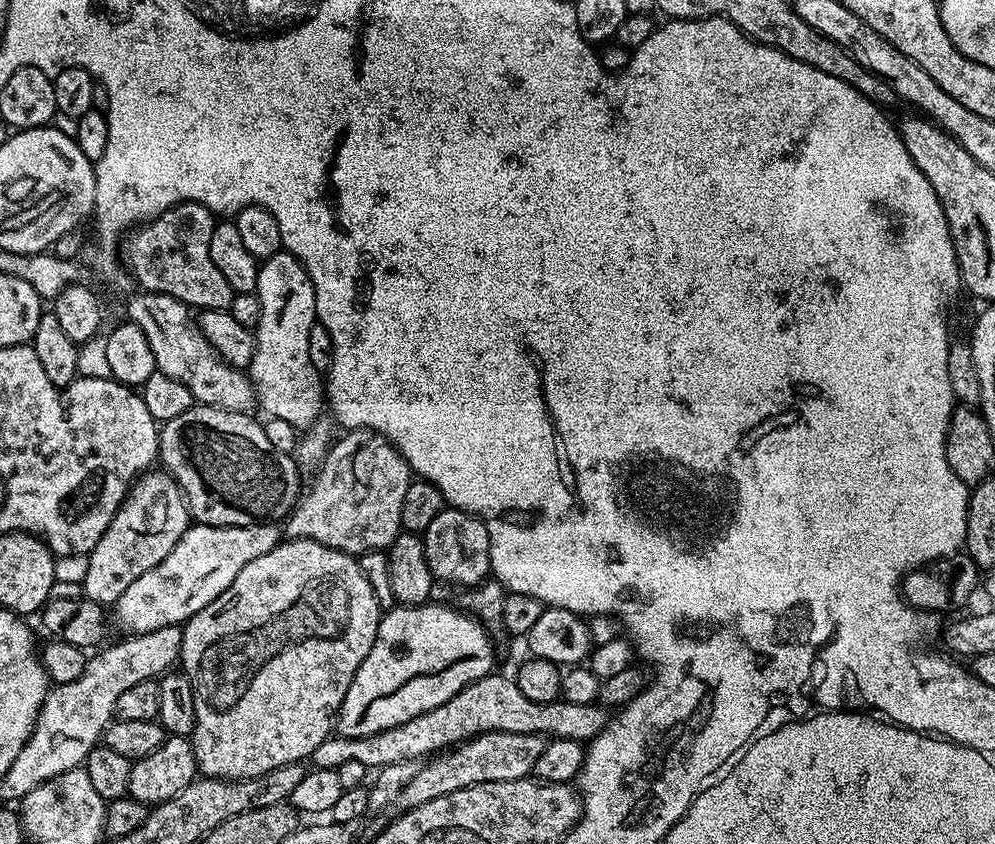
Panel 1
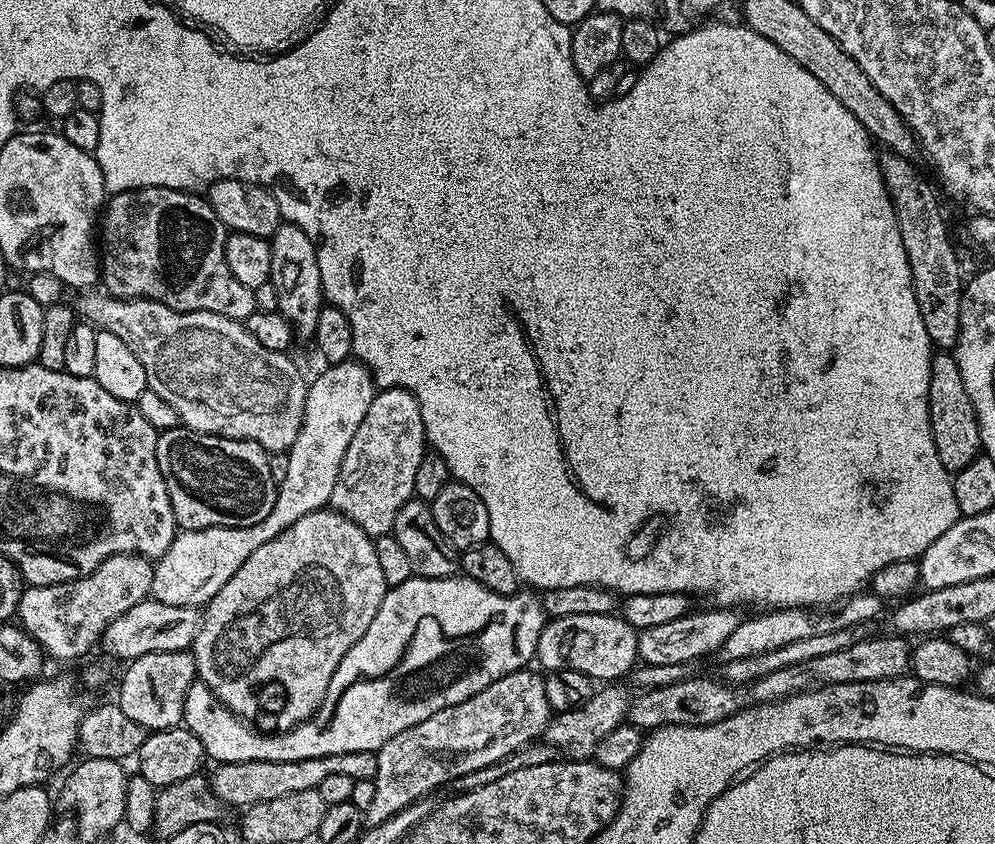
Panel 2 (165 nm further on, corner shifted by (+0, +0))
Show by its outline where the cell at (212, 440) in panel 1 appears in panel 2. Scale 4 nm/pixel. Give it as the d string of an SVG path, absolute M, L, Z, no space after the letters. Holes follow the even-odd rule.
M183 426L166 428L157 435L156 457L174 518L183 531L254 526L274 510L278 482L270 474L269 453L253 440L211 436Z

